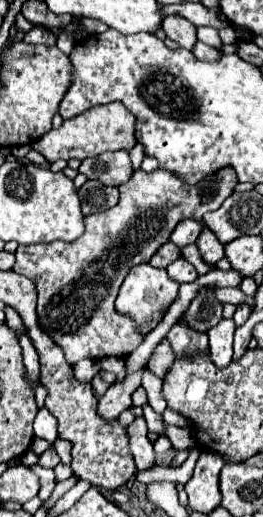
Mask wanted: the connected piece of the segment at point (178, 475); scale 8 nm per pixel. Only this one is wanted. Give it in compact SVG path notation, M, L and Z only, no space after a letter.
M191 451L187 461L179 467L153 467L153 469L147 469L147 471L139 471L135 475L135 479L139 483L149 483L149 481L171 481L171 483L181 483L185 485L191 475L193 475L193 469L195 469L195 463L197 463L197 457L199 457L199 451Z

